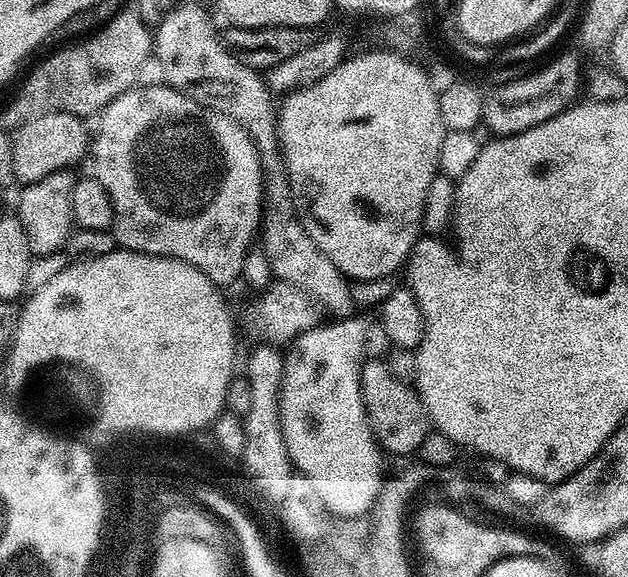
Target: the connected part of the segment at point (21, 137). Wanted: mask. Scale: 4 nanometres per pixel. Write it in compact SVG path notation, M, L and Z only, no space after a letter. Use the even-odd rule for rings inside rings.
M65 112L42 114L30 122L20 125L12 136L14 150L14 174L21 185L33 184L46 174L75 169L80 159L90 152L90 128L81 117Z

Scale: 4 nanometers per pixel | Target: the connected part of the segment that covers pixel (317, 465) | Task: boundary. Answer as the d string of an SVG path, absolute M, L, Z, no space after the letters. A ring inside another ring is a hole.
M364 314L336 318L328 322L332 324L317 323L315 328L298 334L284 352L284 381L280 387L282 438L293 469L299 475L310 478L318 498L322 498L324 507L336 518L367 517L386 479L385 457L372 433L360 389L360 372L366 359L364 351L368 348L368 331L372 328L371 322L360 315Z

